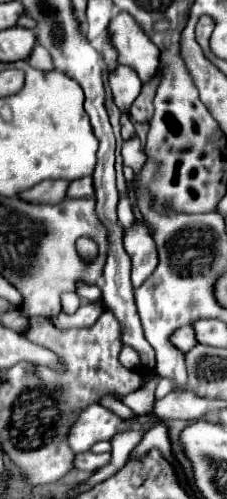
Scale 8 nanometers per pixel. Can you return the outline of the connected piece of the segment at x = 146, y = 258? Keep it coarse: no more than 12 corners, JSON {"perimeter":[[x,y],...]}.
{"perimeter":[[141,223],[125,231],[133,287],[157,267],[157,247]]}

